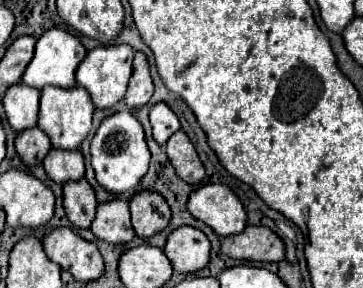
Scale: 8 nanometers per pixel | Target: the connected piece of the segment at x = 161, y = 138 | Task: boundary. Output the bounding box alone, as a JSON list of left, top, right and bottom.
[150,102,180,146]

